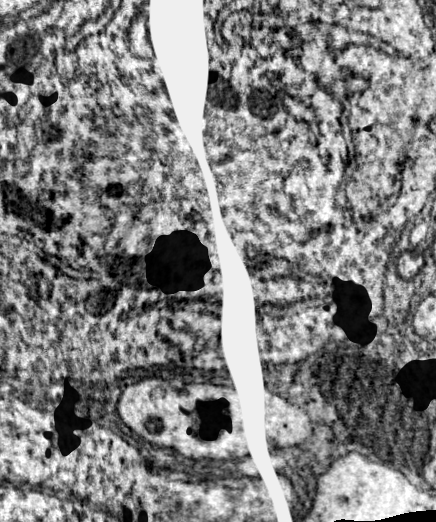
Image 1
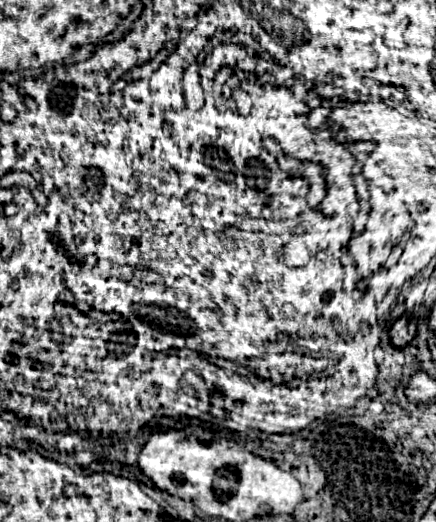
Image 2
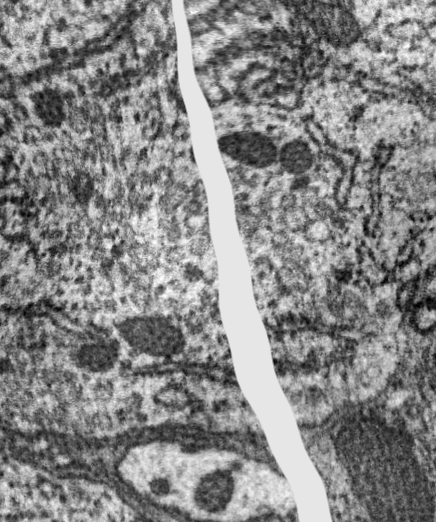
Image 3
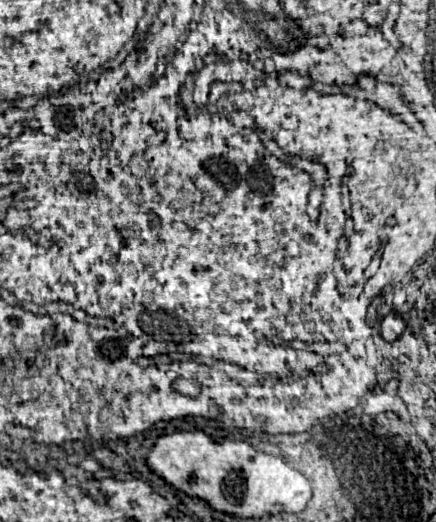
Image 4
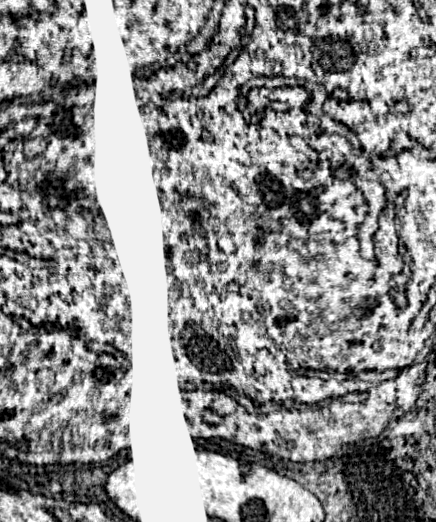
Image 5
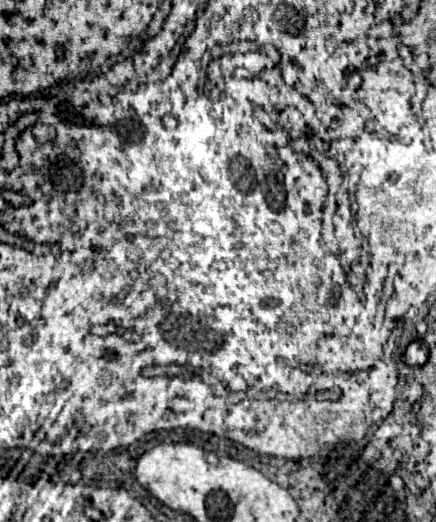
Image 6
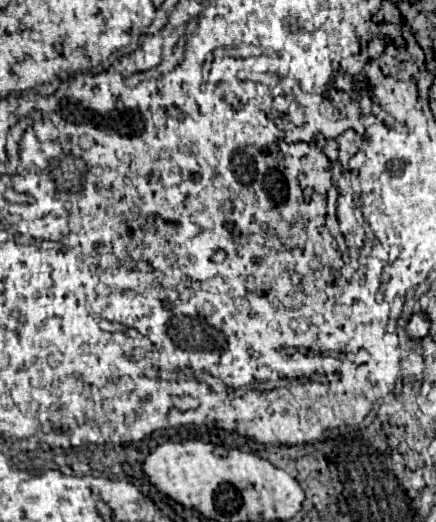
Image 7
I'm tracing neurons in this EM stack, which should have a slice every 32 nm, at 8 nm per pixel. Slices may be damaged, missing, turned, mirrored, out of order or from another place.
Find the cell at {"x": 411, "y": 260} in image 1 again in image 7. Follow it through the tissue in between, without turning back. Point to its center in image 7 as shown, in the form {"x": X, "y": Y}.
{"x": 418, "y": 328}

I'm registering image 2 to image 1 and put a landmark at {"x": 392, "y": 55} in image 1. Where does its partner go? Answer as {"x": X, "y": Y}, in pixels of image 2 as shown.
{"x": 405, "y": 116}

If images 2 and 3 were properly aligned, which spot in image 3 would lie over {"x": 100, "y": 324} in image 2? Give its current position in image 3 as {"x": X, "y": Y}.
{"x": 75, "y": 334}

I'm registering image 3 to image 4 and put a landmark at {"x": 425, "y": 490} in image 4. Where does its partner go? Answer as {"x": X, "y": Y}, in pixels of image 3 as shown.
{"x": 435, "y": 494}

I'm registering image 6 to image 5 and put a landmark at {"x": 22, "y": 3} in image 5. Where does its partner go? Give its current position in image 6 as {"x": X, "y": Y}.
{"x": 13, "y": 2}

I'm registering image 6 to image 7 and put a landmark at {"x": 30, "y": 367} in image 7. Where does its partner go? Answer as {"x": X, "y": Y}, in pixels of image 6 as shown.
{"x": 19, "y": 380}

